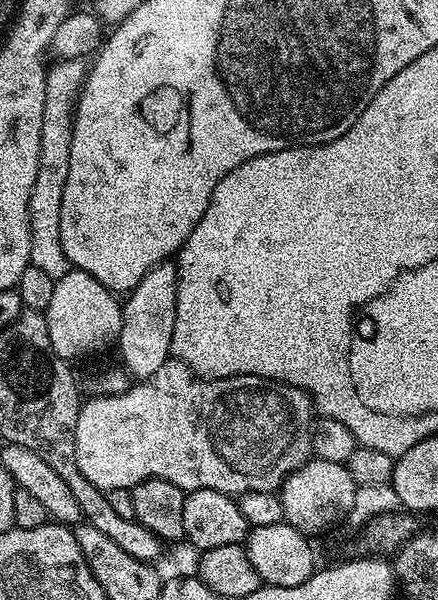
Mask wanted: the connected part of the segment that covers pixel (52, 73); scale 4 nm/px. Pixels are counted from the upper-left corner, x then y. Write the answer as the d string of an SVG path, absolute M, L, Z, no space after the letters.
M56 60L48 68L45 83L44 114L41 121L40 154L38 156L37 176L29 201L30 213L30 257L31 264L59 280L71 266L61 246L61 198L65 182L69 177L69 151L72 150L72 123L74 105L83 87L89 68L86 60Z

